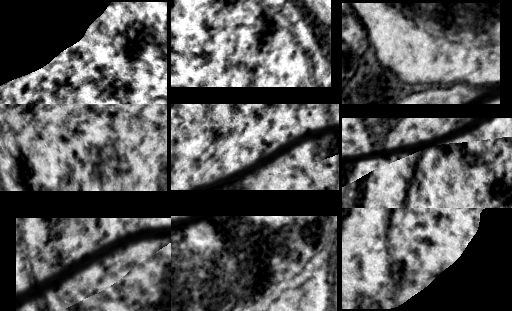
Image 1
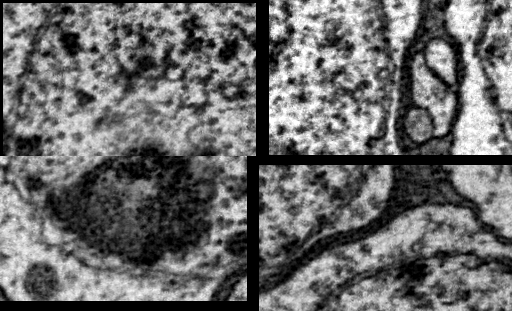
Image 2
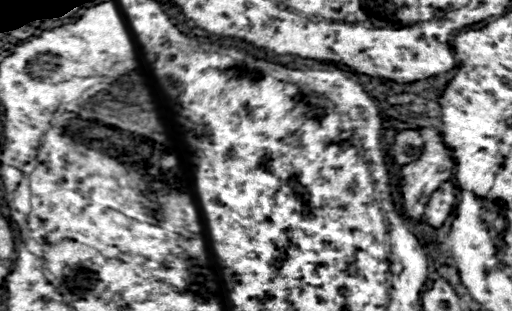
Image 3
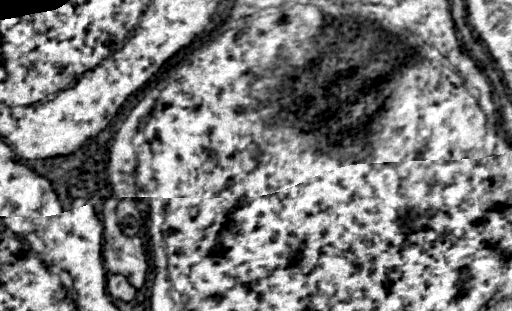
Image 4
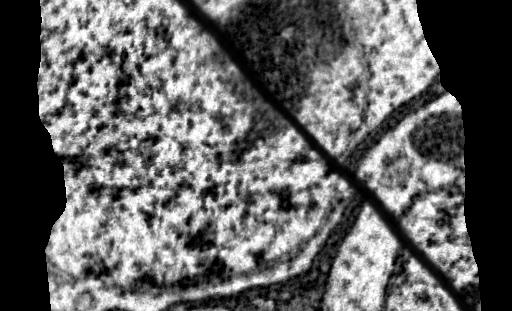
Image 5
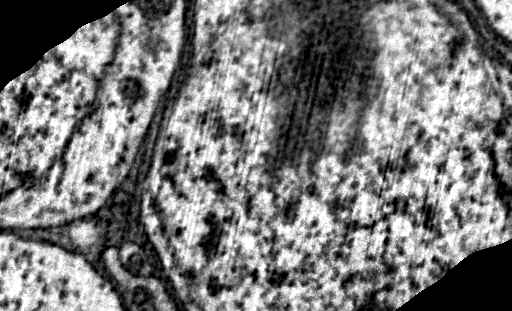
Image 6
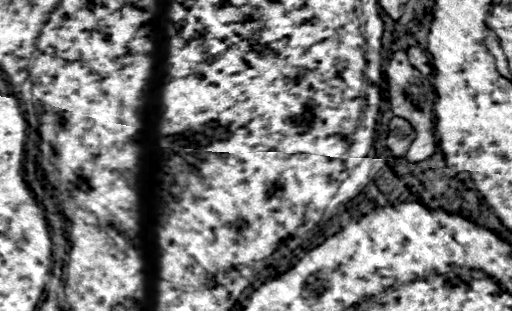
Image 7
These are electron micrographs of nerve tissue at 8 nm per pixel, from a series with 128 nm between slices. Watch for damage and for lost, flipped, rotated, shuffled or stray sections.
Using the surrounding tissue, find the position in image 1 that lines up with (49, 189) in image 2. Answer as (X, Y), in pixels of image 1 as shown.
(150, 298)

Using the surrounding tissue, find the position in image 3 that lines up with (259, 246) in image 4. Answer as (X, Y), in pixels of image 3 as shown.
(296, 243)

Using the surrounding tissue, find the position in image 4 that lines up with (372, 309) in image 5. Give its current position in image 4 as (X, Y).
(51, 106)

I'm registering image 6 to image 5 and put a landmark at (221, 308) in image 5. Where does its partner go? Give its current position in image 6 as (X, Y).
(160, 284)

